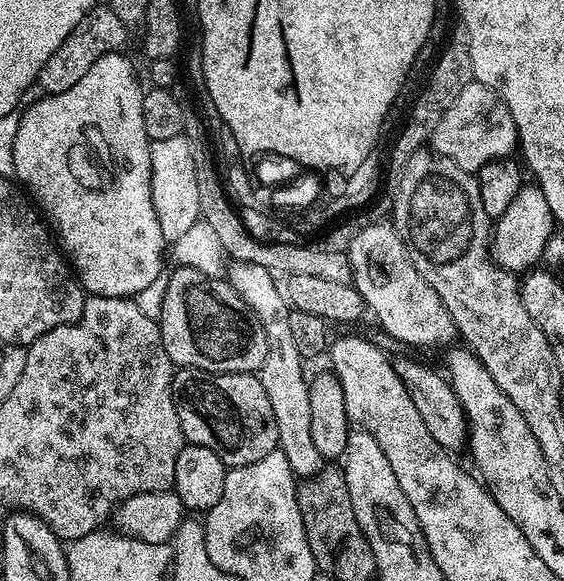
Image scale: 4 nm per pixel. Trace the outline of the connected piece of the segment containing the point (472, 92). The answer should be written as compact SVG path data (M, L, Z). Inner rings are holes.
M475 81L470 82L468 88L464 88L464 92L456 96L456 100L452 100L452 108L448 108L438 118L432 127L432 133L434 135L431 136L429 145L434 153L444 155L448 160L460 164L460 168L471 172L477 172L489 162L499 162L502 158L511 157L519 149L518 133L516 124L512 120L512 112L508 112L508 108L502 103L495 90L490 90L484 84Z

